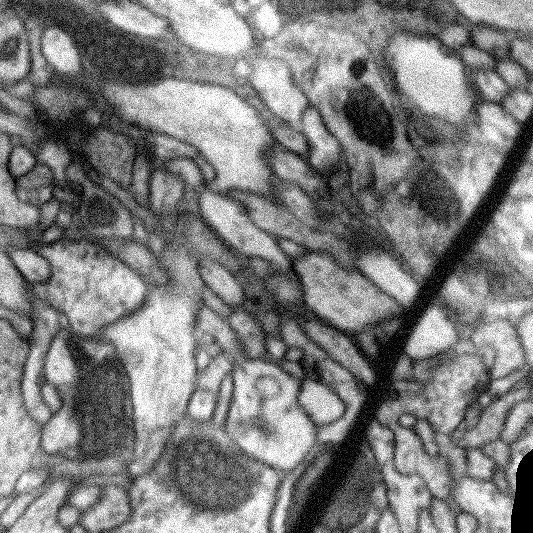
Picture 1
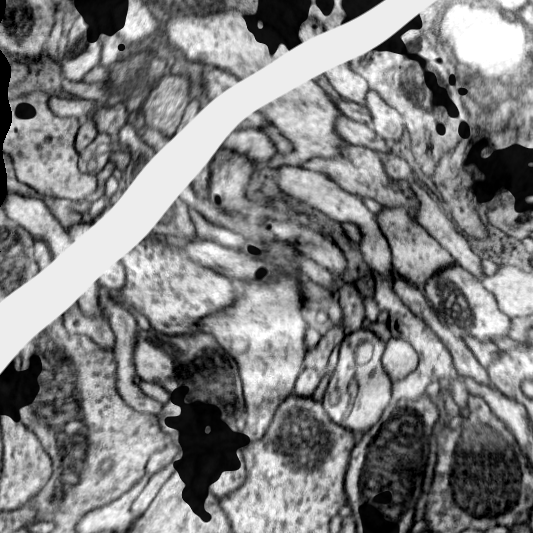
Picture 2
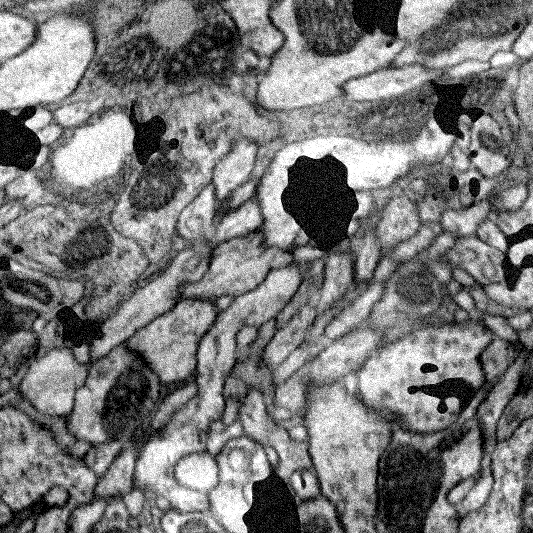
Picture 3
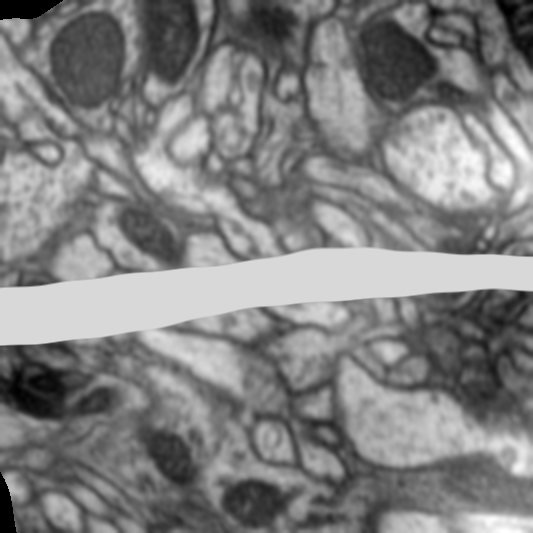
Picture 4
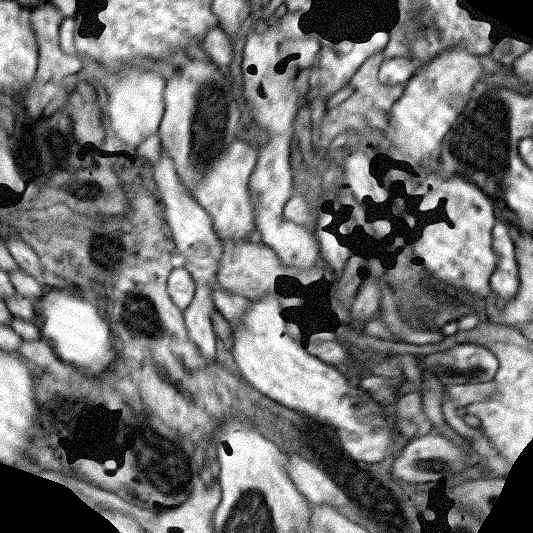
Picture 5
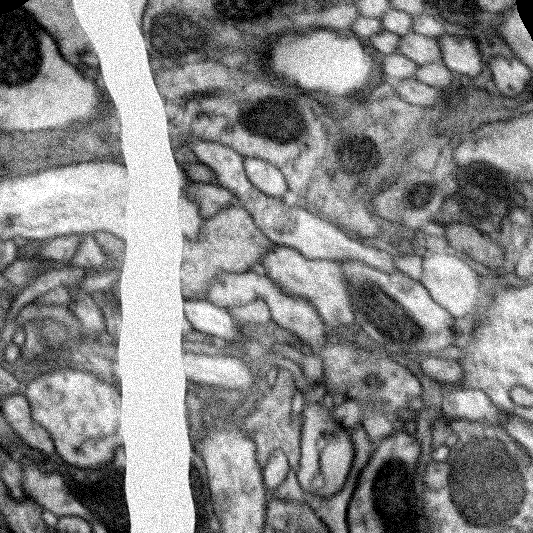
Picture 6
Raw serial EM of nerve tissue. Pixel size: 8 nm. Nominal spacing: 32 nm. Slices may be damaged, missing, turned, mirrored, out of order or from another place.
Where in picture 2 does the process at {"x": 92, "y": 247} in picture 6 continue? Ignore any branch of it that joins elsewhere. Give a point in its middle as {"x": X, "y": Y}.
{"x": 246, "y": 141}

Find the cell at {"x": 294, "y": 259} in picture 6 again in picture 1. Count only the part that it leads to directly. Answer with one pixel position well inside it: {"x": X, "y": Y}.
{"x": 346, "y": 301}

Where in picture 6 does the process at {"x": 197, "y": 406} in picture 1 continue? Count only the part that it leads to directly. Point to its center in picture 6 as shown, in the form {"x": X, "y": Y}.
{"x": 277, "y": 470}

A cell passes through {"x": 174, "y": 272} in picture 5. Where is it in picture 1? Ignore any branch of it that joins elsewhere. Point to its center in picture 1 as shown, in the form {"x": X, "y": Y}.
{"x": 326, "y": 151}

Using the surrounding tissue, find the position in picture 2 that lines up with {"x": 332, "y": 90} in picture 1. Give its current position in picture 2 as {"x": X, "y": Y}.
{"x": 388, "y": 71}

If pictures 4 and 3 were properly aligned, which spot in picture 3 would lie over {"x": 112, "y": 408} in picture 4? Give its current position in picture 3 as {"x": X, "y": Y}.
{"x": 50, "y": 281}

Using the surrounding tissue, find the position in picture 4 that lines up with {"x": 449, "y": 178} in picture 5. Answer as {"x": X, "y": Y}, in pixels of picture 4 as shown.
{"x": 398, "y": 113}

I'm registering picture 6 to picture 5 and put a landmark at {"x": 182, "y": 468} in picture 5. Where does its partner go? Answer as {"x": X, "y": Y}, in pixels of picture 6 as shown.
{"x": 162, "y": 46}

